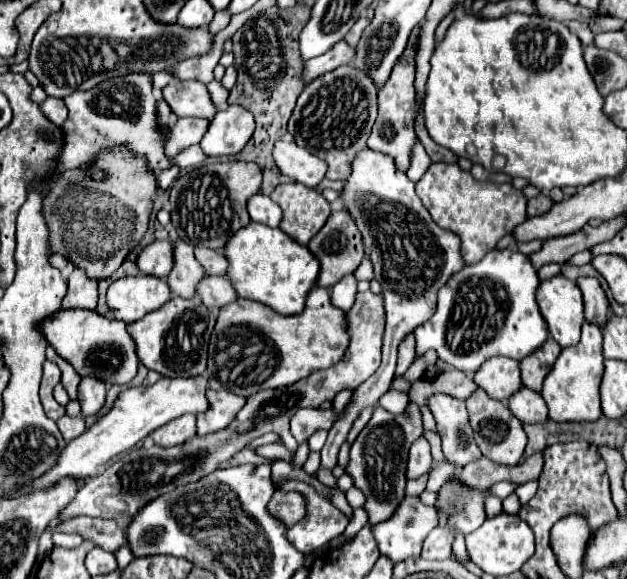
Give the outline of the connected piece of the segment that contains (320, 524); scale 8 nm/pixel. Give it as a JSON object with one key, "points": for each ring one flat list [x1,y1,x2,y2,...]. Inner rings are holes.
{"points":[[287,479,281,481,277,489,297,491,303,493,305,497,307,505,305,517,285,533,289,543,293,543,293,547,299,549,301,553,313,553,315,549,323,547,325,543,329,543,331,539,339,537,345,531,349,519,335,505,331,505,329,499,321,497,309,483]]}

